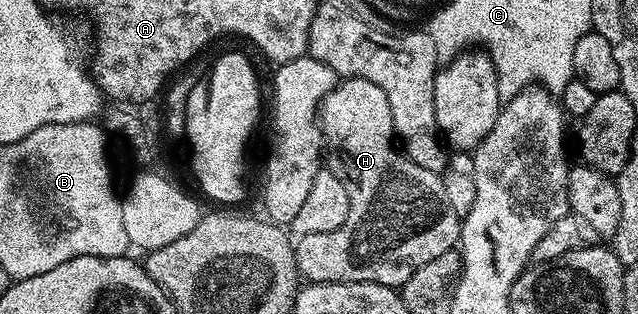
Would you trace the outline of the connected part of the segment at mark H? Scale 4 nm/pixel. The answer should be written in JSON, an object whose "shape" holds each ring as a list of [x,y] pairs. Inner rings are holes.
{"shape":[[[341,79],[322,101],[319,118],[328,170],[335,172],[343,185],[347,185],[351,209],[347,209],[347,221],[343,221],[339,229],[331,233],[303,235],[296,240],[297,270],[311,283],[375,281],[400,289],[419,265],[427,265],[427,261],[435,261],[435,257],[458,246],[462,216],[457,215],[451,201],[447,201],[445,180],[438,172],[415,165],[415,161],[399,150],[387,93],[383,93],[375,81]]]}

